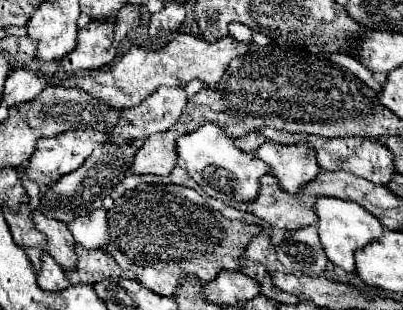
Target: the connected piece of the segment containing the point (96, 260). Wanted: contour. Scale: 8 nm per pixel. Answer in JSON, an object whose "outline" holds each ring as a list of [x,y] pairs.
{"outline":[[[76,245],[76,255],[78,255],[78,267],[66,273],[72,285],[78,283],[94,285],[102,279],[132,279],[132,281],[138,279],[134,271],[124,271],[104,251],[88,251],[82,245]]]}

